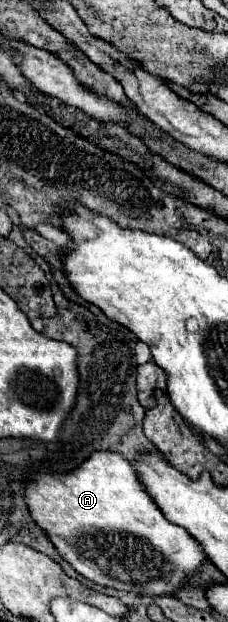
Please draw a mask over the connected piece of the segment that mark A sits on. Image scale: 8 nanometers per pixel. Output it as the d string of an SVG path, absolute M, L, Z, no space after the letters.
M94 451L94 455L68 473L36 471L34 479L24 485L24 499L34 523L46 533L50 543L54 543L62 559L82 577L104 587L142 595L172 595L206 559L200 545L182 527L164 519L162 511L140 485L134 465L112 451Z

